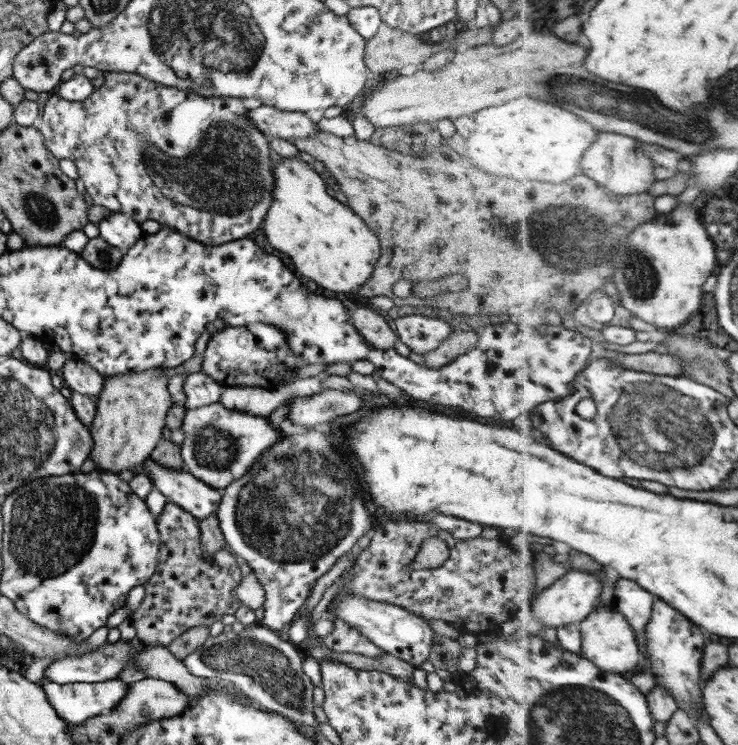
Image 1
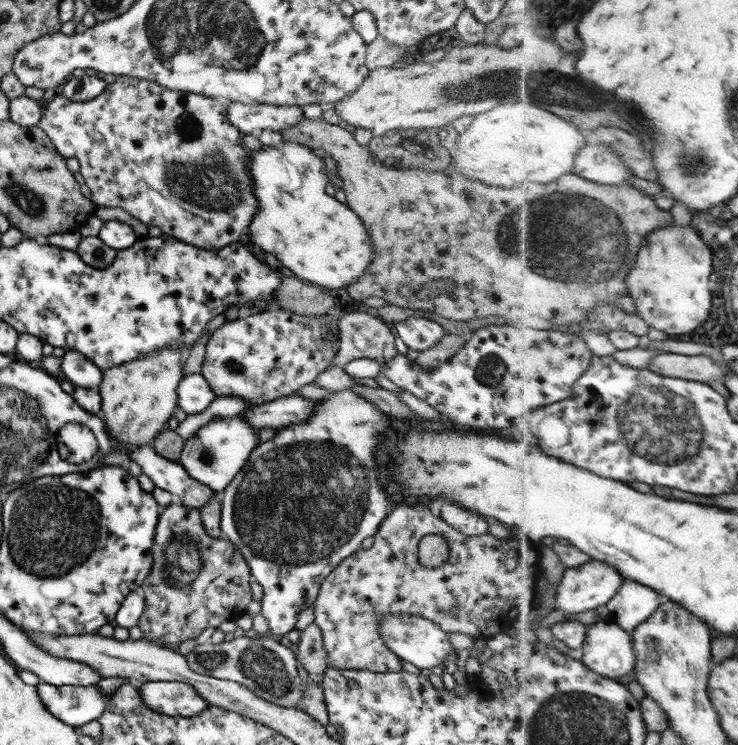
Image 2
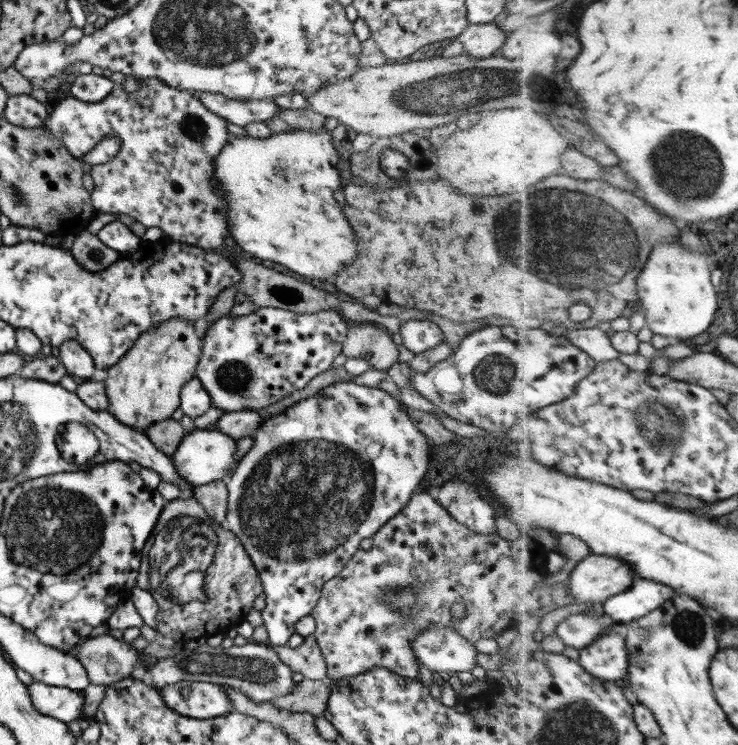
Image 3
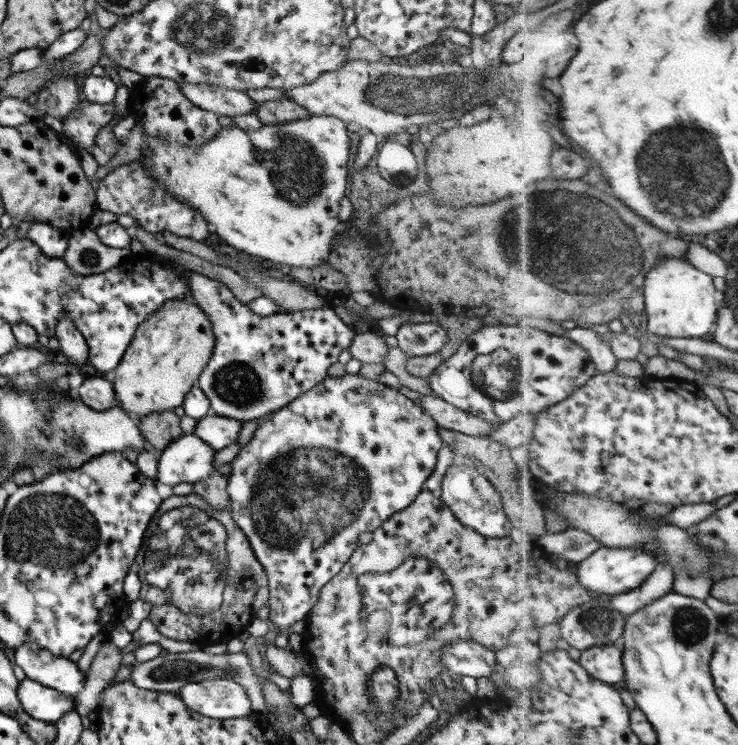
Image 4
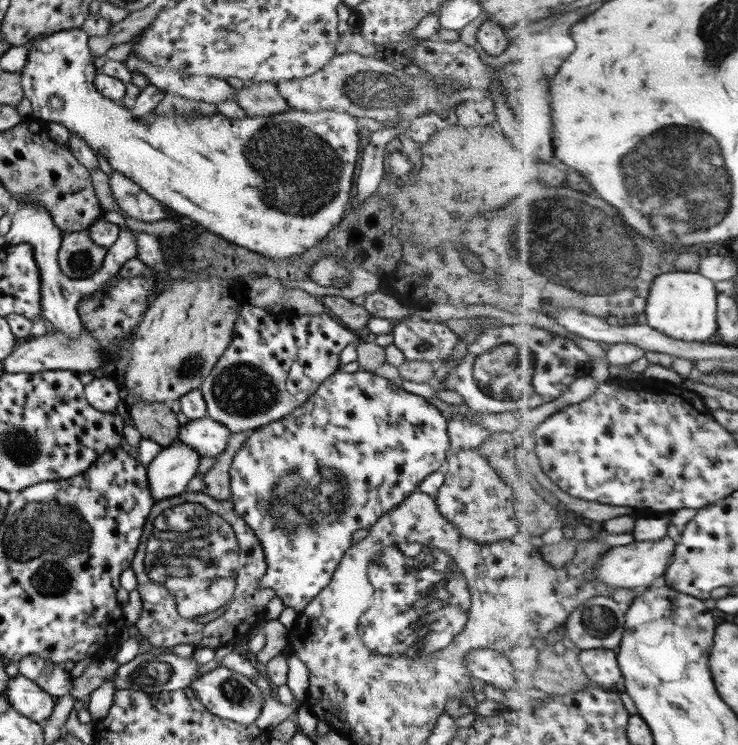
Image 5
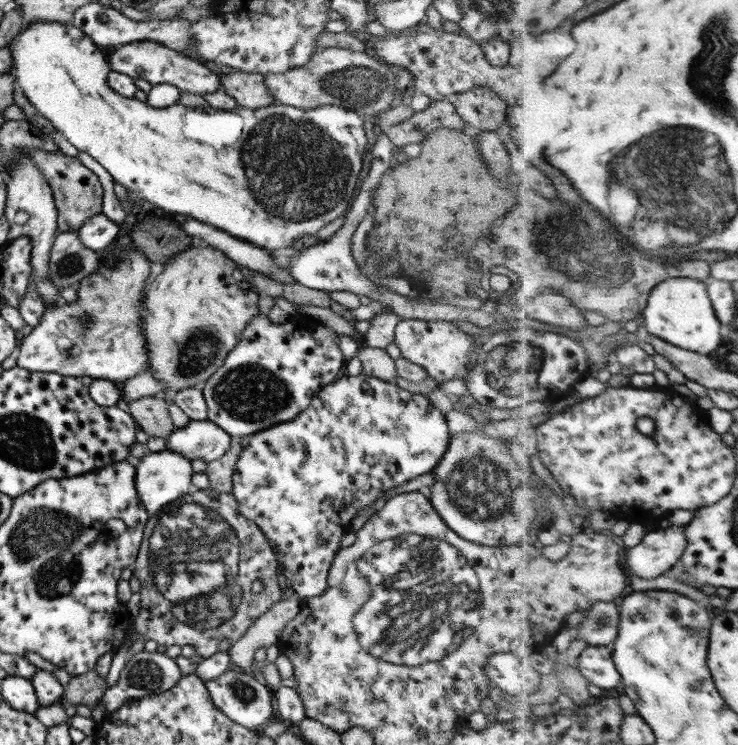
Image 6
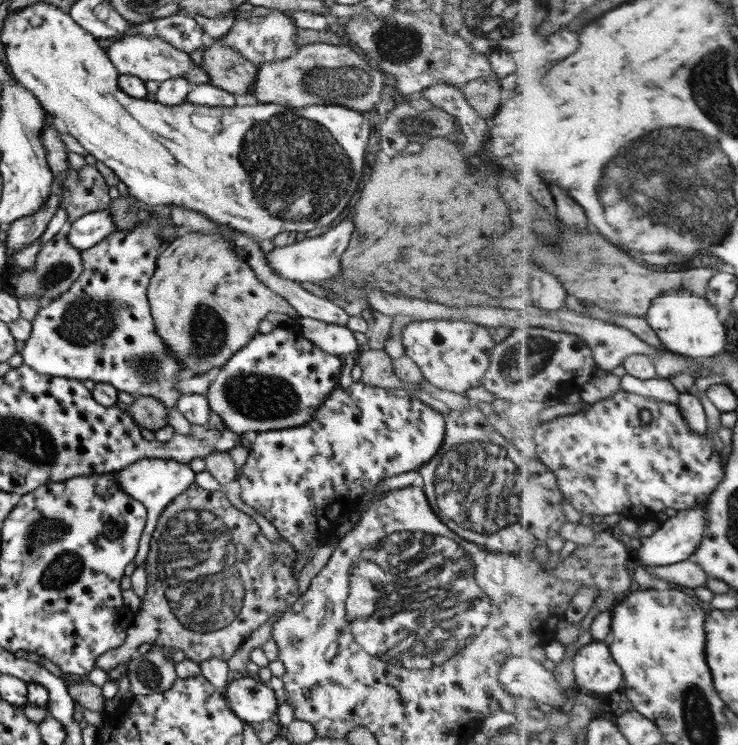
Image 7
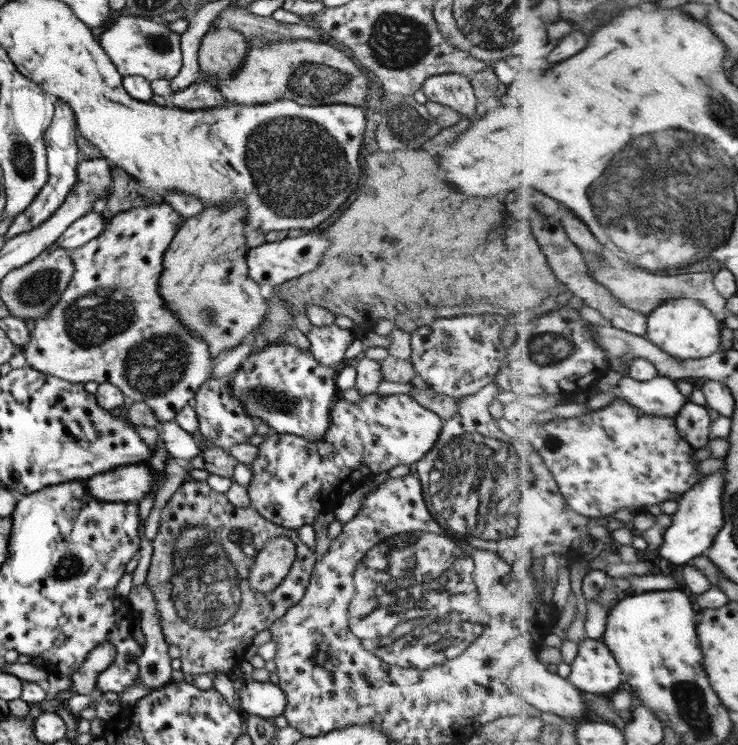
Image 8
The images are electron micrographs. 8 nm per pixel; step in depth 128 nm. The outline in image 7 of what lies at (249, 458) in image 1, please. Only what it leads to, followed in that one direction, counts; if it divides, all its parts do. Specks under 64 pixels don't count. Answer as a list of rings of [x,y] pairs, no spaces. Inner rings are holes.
[[[141,459],[136,463],[126,466],[117,473],[116,484],[120,486],[120,490],[124,494],[132,496],[134,500],[138,500],[138,502],[141,502],[147,508],[146,526],[144,526],[144,530],[138,541],[138,550],[133,559],[135,568],[142,565],[147,558],[149,542],[153,539],[154,533],[156,533],[158,527],[157,521],[161,512],[178,494],[195,483],[196,474],[186,464],[181,464],[171,459]]]

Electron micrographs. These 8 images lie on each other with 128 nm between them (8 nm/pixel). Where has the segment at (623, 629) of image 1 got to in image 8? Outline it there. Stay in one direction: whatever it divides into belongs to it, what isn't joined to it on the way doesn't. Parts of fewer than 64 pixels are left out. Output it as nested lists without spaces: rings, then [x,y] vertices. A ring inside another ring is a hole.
[[[589,638],[580,644],[569,679],[591,696],[602,692],[613,694],[628,682],[628,676],[607,643]]]

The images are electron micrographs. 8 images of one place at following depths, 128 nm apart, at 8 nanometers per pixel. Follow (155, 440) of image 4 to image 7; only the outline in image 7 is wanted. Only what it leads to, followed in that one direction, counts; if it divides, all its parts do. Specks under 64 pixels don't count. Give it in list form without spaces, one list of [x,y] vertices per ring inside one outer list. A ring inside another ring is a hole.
[[[148,396],[139,397],[125,409],[140,428],[147,428],[153,433],[168,423],[164,404]]]

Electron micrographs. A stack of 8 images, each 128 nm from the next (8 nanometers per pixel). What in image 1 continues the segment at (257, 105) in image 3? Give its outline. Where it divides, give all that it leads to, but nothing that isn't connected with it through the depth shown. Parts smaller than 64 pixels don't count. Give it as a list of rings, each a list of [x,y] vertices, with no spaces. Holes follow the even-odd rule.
[[[268,105],[248,109],[246,116],[267,138],[280,137],[291,143],[298,138],[312,137],[320,130],[306,113],[281,111]]]

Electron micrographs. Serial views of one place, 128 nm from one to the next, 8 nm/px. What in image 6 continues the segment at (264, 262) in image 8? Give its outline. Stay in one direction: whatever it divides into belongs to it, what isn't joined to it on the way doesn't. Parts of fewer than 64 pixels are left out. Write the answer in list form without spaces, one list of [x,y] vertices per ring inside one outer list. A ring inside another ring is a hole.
[[[382,133],[378,136],[375,145],[370,152],[372,153],[371,167],[368,175],[364,179],[358,198],[352,201],[352,207],[345,212],[346,219],[344,225],[338,229],[334,235],[329,239],[320,241],[316,245],[309,246],[309,248],[303,248],[299,252],[294,252],[294,257],[290,259],[290,272],[295,279],[296,284],[304,285],[311,288],[314,291],[324,292],[352,292],[356,295],[363,294],[368,296],[370,300],[376,300],[380,302],[386,310],[390,310],[390,313],[397,314],[401,319],[406,320],[440,320],[446,322],[456,322],[456,320],[468,320],[472,324],[478,324],[480,326],[480,309],[473,309],[472,312],[466,312],[466,310],[458,310],[456,306],[450,306],[450,304],[434,303],[431,301],[423,302],[422,300],[414,300],[410,297],[400,295],[395,291],[390,291],[388,288],[382,287],[380,284],[372,283],[370,277],[359,270],[358,265],[354,262],[351,249],[352,235],[356,232],[358,224],[364,220],[368,208],[370,208],[370,202],[372,202],[372,188],[378,186],[378,180],[382,178],[384,172],[388,170],[391,163],[392,152],[395,149],[394,144],[390,142],[390,138],[386,134]]]

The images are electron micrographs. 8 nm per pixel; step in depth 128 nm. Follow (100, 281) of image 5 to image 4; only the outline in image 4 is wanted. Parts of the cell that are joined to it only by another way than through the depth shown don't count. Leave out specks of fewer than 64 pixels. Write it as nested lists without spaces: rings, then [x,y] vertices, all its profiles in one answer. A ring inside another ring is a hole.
[[[20,222],[18,238],[32,240],[40,246],[48,258],[61,258],[68,246],[68,232],[53,227],[47,222]],[[62,313],[60,321],[56,324],[55,338],[60,342],[58,350],[64,353],[72,363],[82,365],[87,360],[89,347],[86,340],[66,313]]]

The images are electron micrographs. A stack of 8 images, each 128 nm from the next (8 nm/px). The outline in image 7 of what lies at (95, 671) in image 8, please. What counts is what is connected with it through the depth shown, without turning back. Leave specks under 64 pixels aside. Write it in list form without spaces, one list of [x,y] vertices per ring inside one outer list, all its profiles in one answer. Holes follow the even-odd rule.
[[[196,483],[192,484],[167,504],[157,523],[144,564],[147,587],[142,597],[142,607],[135,623],[126,632],[126,642],[120,648],[100,654],[95,668],[111,671],[116,664],[136,657],[138,647],[145,642],[156,644],[163,650],[170,647],[182,650],[186,654],[185,658],[199,665],[208,658],[227,661],[252,634],[252,630],[266,624],[278,612],[288,611],[297,602],[300,588],[298,579],[292,575],[292,564],[300,554],[291,550],[285,540],[276,543],[264,537],[256,520],[234,508],[223,490],[210,492]]]

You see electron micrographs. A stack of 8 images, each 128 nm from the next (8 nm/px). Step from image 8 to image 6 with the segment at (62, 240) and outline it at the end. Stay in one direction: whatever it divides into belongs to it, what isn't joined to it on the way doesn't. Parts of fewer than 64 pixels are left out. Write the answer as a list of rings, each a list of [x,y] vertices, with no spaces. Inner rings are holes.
[[[103,213],[88,217],[77,232],[80,242],[86,248],[98,252],[109,248],[110,244],[117,240],[120,233],[120,225],[108,219]]]

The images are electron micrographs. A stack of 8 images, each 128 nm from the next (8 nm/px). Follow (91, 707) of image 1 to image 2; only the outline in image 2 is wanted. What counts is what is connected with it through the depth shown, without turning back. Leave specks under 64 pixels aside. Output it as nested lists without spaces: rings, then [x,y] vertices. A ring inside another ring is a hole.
[[[39,682],[36,690],[46,710],[73,727],[98,720],[110,699],[96,684],[60,686]]]

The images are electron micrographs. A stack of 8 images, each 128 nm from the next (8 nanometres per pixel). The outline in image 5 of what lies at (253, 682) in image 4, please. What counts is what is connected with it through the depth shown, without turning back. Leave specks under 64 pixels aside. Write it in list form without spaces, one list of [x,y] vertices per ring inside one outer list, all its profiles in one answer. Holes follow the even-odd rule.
[[[140,653],[134,660],[120,665],[114,677],[114,690],[138,690],[146,694],[159,694],[191,686],[191,682],[200,676],[198,662],[194,656],[185,658],[175,653]]]

